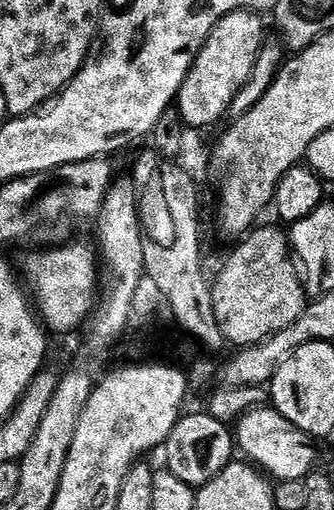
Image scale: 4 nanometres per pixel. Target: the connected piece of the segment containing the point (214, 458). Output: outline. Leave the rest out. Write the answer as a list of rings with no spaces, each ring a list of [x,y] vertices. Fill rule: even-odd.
[[[200,410],[191,416],[190,413],[184,414],[178,419],[172,434],[168,434],[166,439],[165,452],[165,467],[169,468],[172,474],[176,474],[180,482],[197,490],[212,482],[212,478],[216,478],[216,474],[224,471],[235,459],[236,436],[229,423],[218,421],[206,410]]]

